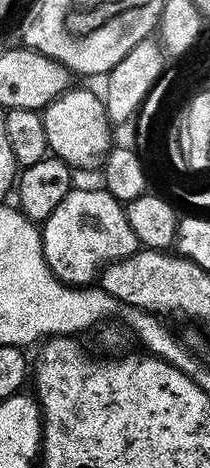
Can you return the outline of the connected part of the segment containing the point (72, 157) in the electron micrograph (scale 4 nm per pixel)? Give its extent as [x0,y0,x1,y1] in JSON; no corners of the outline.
[42,86,112,169]

